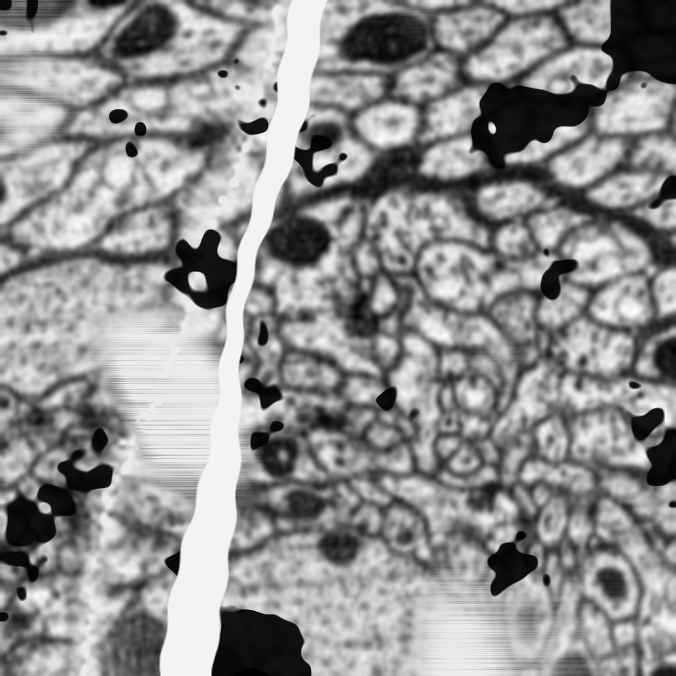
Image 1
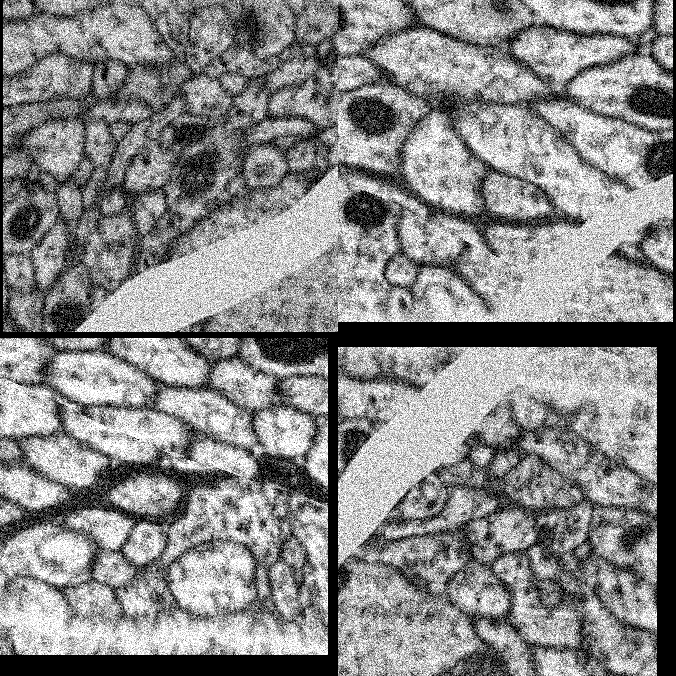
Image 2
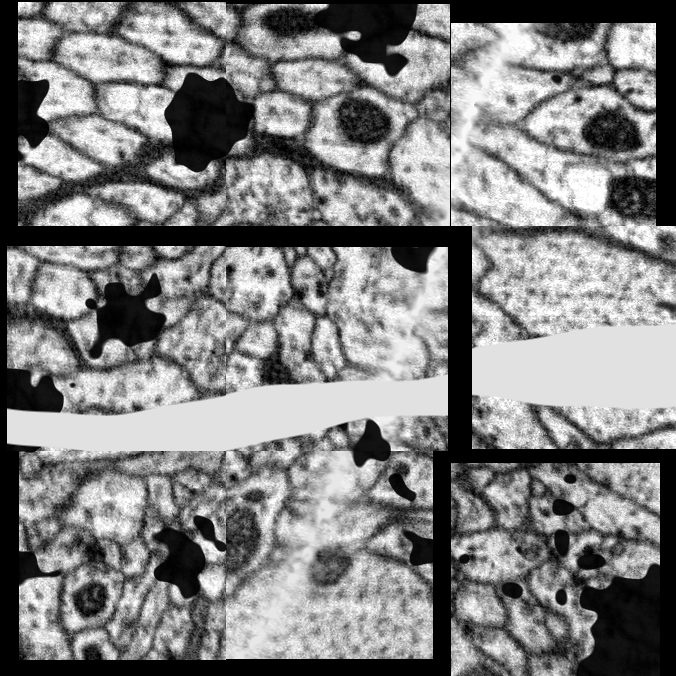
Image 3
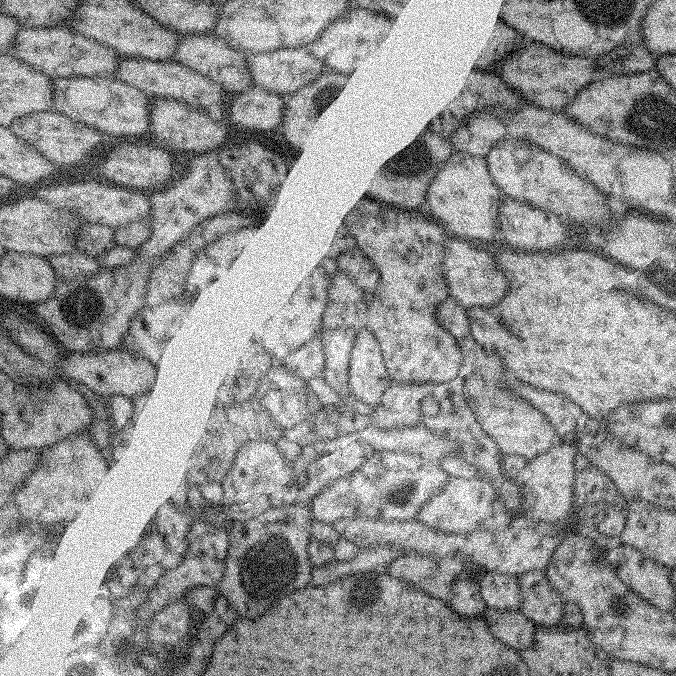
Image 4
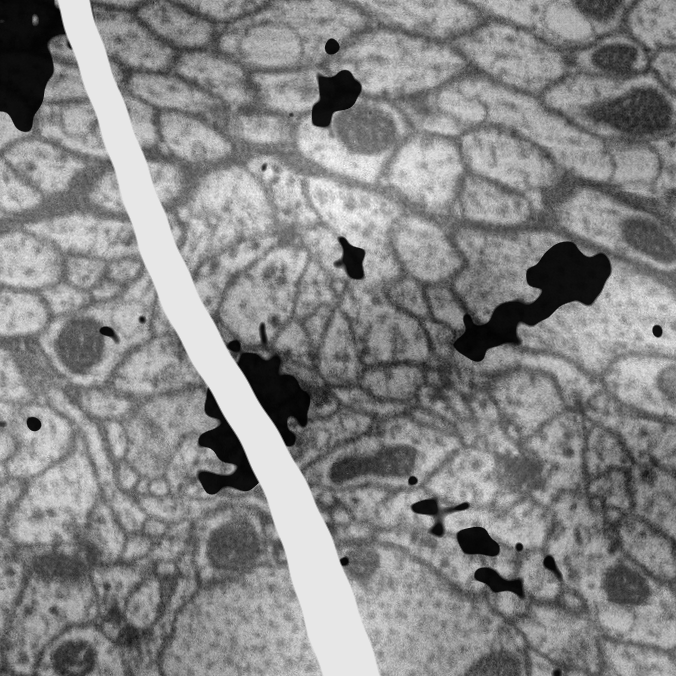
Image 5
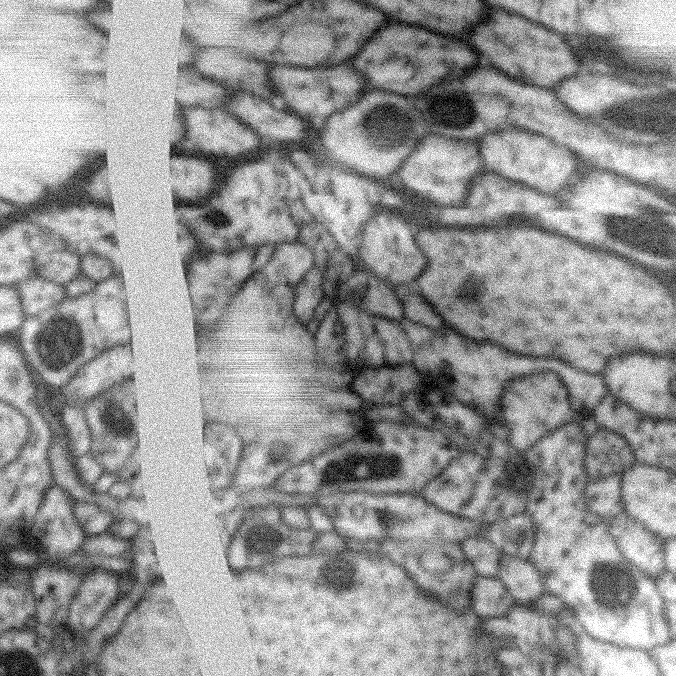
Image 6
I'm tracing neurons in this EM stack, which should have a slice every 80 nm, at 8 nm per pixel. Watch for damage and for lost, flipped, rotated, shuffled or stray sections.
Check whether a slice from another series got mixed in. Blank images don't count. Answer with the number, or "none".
none

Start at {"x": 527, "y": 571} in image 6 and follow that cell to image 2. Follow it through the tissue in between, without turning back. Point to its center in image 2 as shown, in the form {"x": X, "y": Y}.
{"x": 558, "y": 628}

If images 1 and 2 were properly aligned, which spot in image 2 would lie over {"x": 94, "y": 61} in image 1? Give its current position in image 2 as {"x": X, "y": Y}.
{"x": 552, "y": 35}

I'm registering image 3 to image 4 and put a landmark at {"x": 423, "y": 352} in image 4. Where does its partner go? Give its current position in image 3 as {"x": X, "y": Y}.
{"x": 384, "y": 336}

